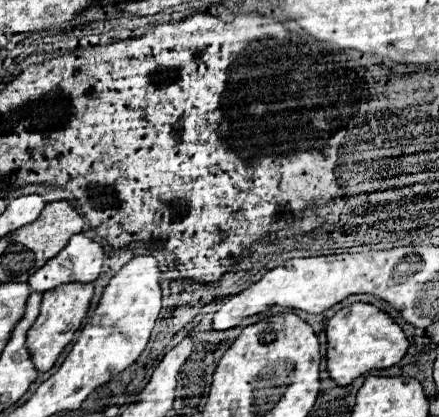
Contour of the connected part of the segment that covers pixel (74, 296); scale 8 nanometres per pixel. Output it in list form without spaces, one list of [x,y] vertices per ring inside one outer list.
[[[68,283],[68,285],[60,285],[52,291],[48,291],[46,295],[42,295],[40,315],[34,321],[34,325],[28,329],[28,339],[26,339],[26,349],[30,353],[30,359],[40,373],[50,371],[54,367],[56,359],[60,357],[60,353],[64,351],[64,347],[72,341],[74,333],[80,329],[82,319],[88,313],[88,305],[90,305],[92,295],[94,295],[92,283],[86,283],[86,285]]]

